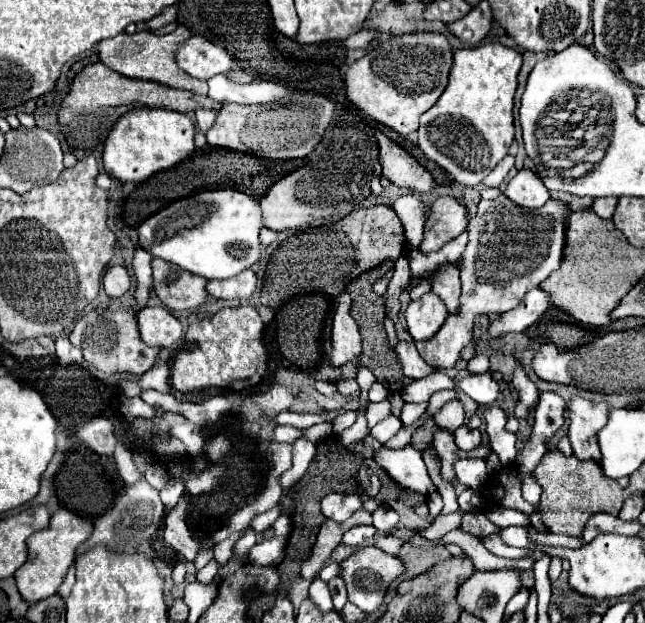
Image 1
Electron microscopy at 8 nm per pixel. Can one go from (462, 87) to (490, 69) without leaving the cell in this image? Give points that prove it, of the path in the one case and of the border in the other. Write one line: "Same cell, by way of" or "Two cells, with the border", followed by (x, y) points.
Same cell, by way of (481, 71), (491, 74)

